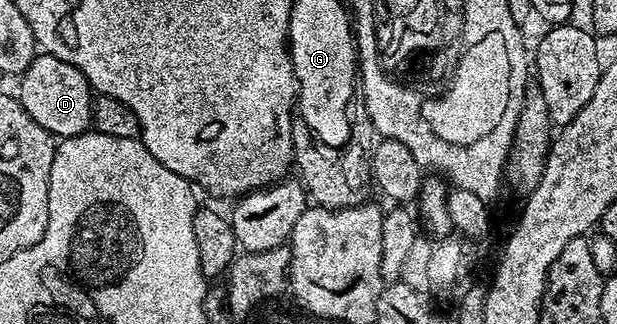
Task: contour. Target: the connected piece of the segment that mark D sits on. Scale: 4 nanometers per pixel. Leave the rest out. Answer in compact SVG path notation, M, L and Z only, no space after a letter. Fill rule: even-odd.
M37 54L33 62L18 77L19 104L41 126L56 138L79 136L92 127L91 101L93 89L91 83L69 62L61 62L61 58L53 58L46 54Z

